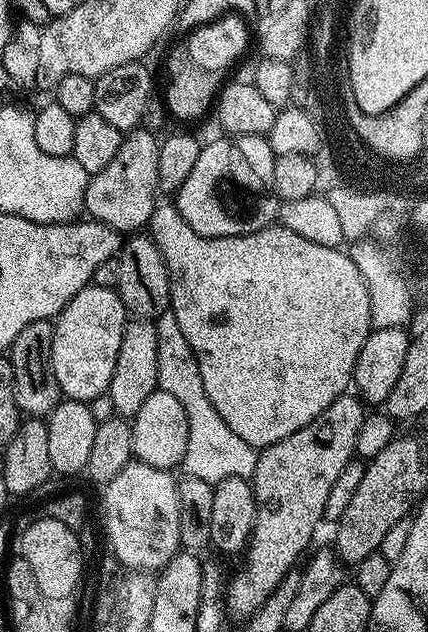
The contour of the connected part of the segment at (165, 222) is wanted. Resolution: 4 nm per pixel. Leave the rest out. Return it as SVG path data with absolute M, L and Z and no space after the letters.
M159 202L154 208L152 217L148 224L148 234L154 243L160 249L160 253L166 262L166 268L170 274L170 310L174 312L176 321L180 325L184 337L188 341L188 345L192 345L192 353L196 353L196 361L200 365L200 377L204 380L204 393L208 393L208 401L212 401L216 413L220 413L220 417L224 417L224 422L228 425L228 429L232 429L232 433L236 433L236 437L240 437L240 441L248 441L248 445L252 445L255 449L270 447L276 441L284 441L284 437L292 437L292 433L296 433L296 429L304 429L304 425L308 425L308 421L316 421L316 417L320 417L320 413L324 413L324 409L328 409L328 405L332 405L332 401L336 401L336 397L347 394L348 388L351 386L354 377L354 366L356 365L356 357L360 357L360 345L364 345L364 341L370 335L372 330L370 325L370 306L368 305L368 289L364 285L364 277L360 273L358 263L350 260L343 252L344 250L337 247L325 247L313 241L308 241L305 237L300 237L291 229L286 229L279 225L271 225L263 229L263 231L253 231L247 235L229 235L228 237L216 237L209 239L200 233L196 233L196 229L192 229L192 225L188 225L178 212L177 206L173 202Z

